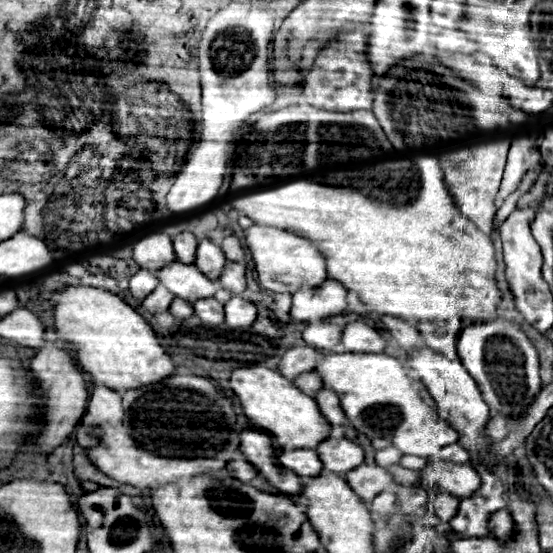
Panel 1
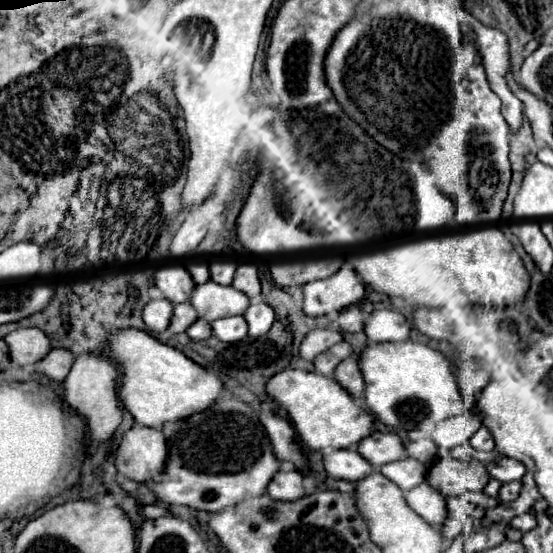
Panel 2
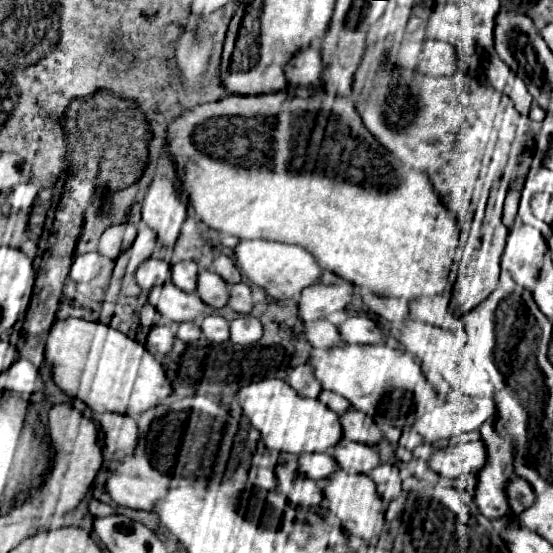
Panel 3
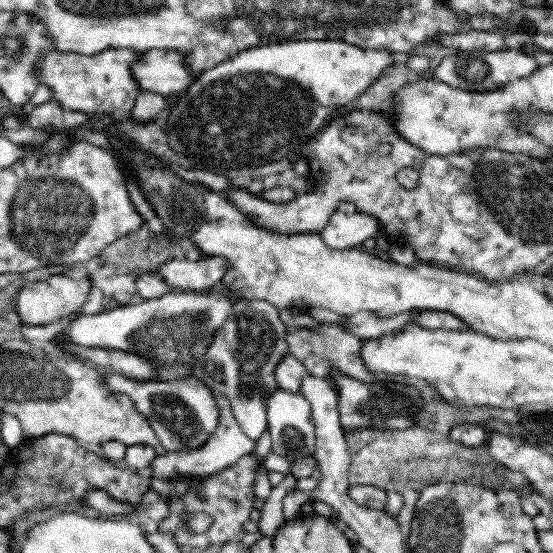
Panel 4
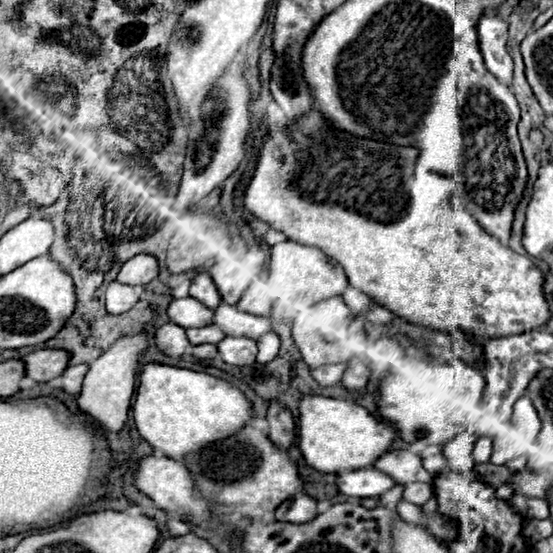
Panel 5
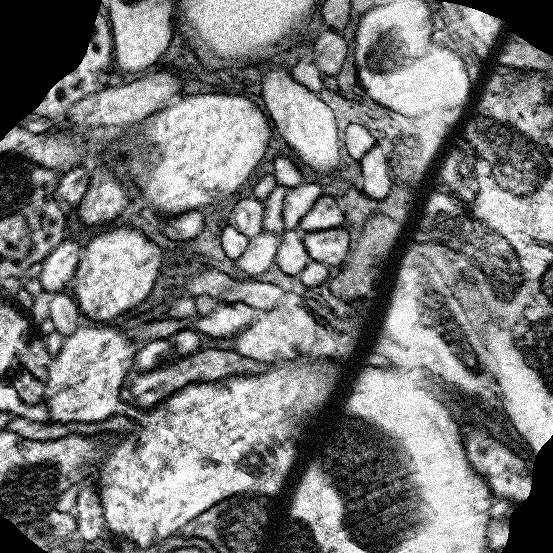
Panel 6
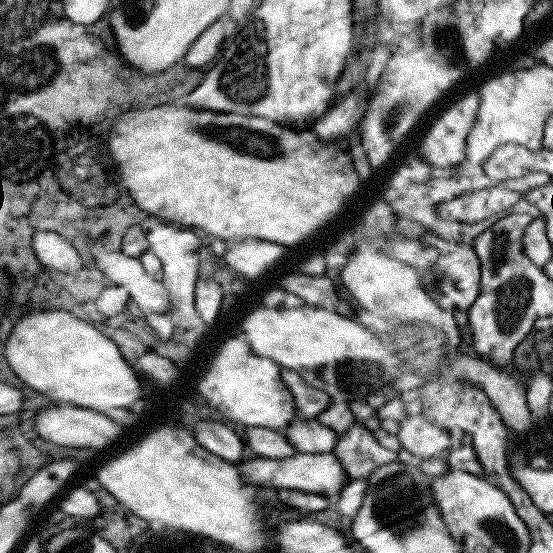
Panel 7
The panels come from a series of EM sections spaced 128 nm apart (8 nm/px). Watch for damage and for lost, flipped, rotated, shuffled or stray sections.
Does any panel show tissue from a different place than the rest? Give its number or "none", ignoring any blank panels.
4

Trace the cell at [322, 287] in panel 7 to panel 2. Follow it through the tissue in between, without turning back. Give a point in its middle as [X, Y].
[384, 325]

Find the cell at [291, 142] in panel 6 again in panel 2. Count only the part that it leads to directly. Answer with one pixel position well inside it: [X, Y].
[91, 389]

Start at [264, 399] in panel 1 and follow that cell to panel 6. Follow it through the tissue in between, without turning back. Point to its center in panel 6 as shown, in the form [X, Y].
[114, 270]

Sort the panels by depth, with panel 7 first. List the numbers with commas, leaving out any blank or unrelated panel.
7, 3, 1, 2, 5, 6

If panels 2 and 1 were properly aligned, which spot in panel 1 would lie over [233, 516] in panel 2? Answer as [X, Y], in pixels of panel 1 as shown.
[194, 501]

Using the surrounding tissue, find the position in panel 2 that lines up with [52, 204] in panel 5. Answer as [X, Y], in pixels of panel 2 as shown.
[55, 229]

